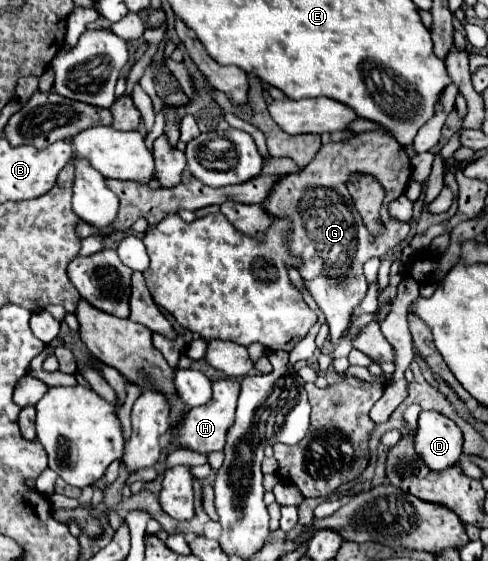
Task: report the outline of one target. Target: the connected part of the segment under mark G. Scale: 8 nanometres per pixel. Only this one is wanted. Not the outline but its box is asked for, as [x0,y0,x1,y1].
[262,131,410,343]

